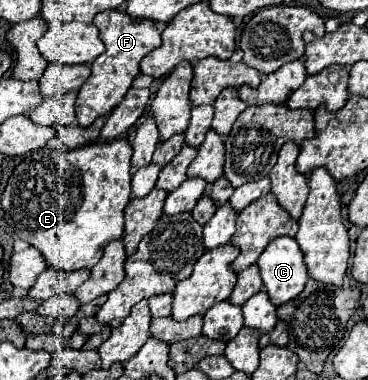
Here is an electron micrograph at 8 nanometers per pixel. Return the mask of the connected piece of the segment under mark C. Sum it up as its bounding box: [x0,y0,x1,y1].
[256,237,308,307]

